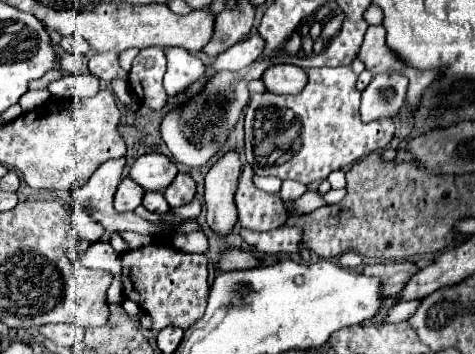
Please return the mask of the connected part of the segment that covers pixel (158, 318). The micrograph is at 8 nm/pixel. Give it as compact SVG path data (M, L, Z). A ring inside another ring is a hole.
M155 242L121 254L121 264L124 296L149 312L153 332L159 332L165 326L179 326L187 330L205 312L209 284L208 259L204 254L179 252Z

